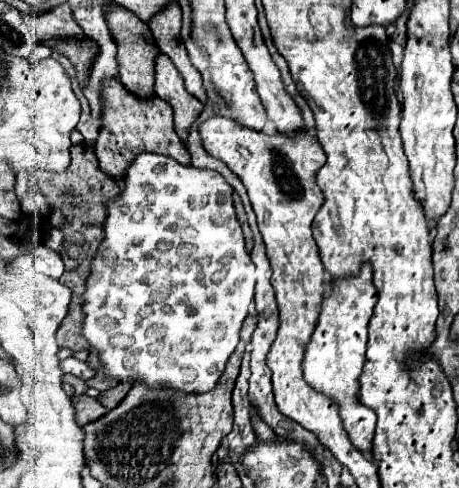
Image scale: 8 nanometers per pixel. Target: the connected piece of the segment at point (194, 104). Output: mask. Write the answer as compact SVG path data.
M159 54L155 72L157 72L155 74L155 94L161 96L173 108L177 136L183 142L187 142L189 128L201 114L203 104L185 90L181 74L173 66L173 62L169 62L169 58L165 58L165 54Z

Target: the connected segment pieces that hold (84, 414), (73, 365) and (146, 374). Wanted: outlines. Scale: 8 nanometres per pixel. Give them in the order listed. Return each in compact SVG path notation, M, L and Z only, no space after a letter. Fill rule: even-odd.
M87 394L73 398L73 406L77 410L77 422L81 422L81 426L91 424L95 418L103 418L109 412L97 398L91 398Z
M67 358L67 360L63 360L63 362L61 362L61 368L63 368L63 372L73 374L73 376L77 376L77 378L81 378L81 380L91 380L91 378L95 376L95 370L93 370L87 362L81 362L81 360L77 360L77 358Z
M139 154L135 162L129 166L125 178L121 180L121 192L117 200L107 202L107 224L105 224L105 238L99 246L97 256L93 258L93 270L87 280L85 290L85 320L83 320L83 336L99 350L99 360L107 376L117 380L141 380L149 388L173 388L185 394L189 392L207 392L213 390L219 376L225 370L229 356L233 354L235 346L239 344L239 330L249 314L253 304L255 292L255 266L251 256L245 252L245 240L241 234L241 224L237 222L235 208L233 208L233 188L223 180L221 174L213 170L201 170L195 166L181 166L173 162L169 156L161 154Z

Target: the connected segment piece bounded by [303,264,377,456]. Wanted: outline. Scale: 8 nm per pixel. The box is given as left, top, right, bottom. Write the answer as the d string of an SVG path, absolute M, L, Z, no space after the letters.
M365 264L355 278L343 278L337 284L329 286L329 296L325 296L321 306L321 316L317 320L317 328L311 336L311 342L305 352L303 372L305 380L317 390L331 396L341 406L341 420L351 438L351 442L365 452L371 454L371 440L375 428L373 410L361 406L357 398L357 384L365 362L365 346L367 346L367 324L373 314L377 302L377 290L371 282L371 268Z

